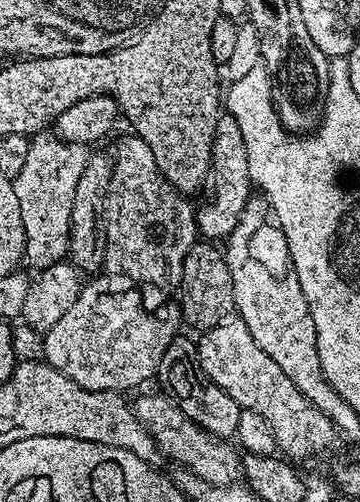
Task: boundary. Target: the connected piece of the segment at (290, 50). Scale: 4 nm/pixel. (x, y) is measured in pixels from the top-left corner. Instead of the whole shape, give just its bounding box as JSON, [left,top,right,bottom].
[267,39,331,137]

